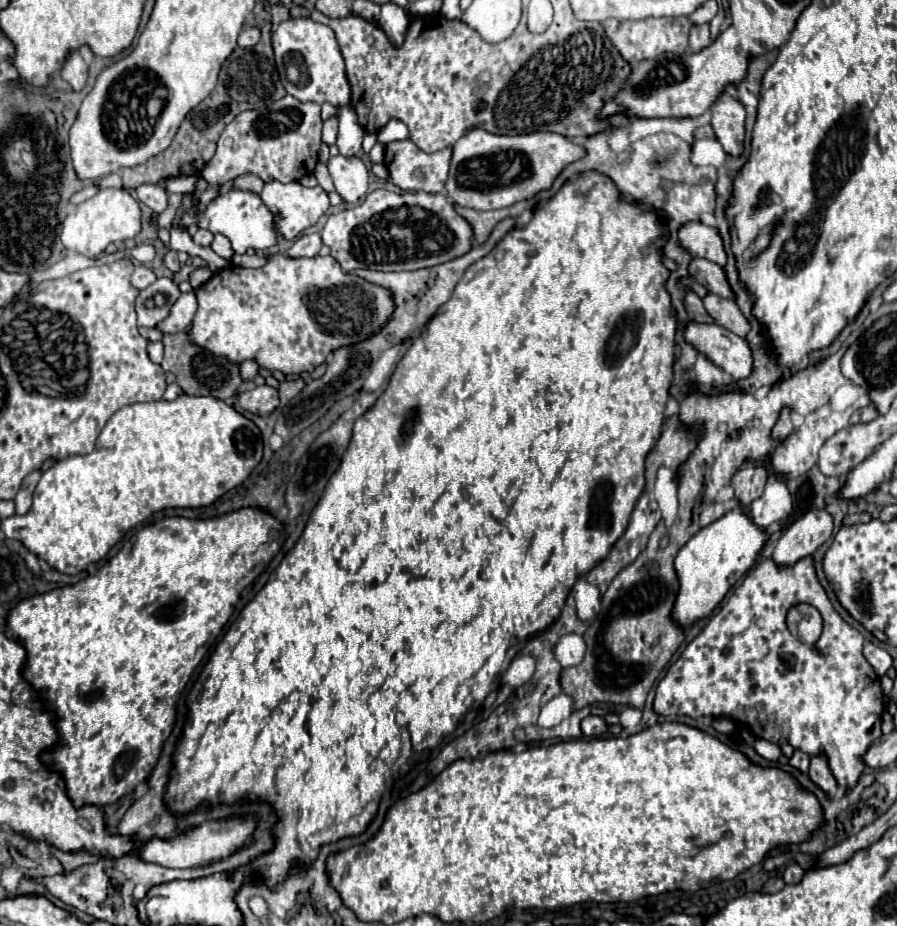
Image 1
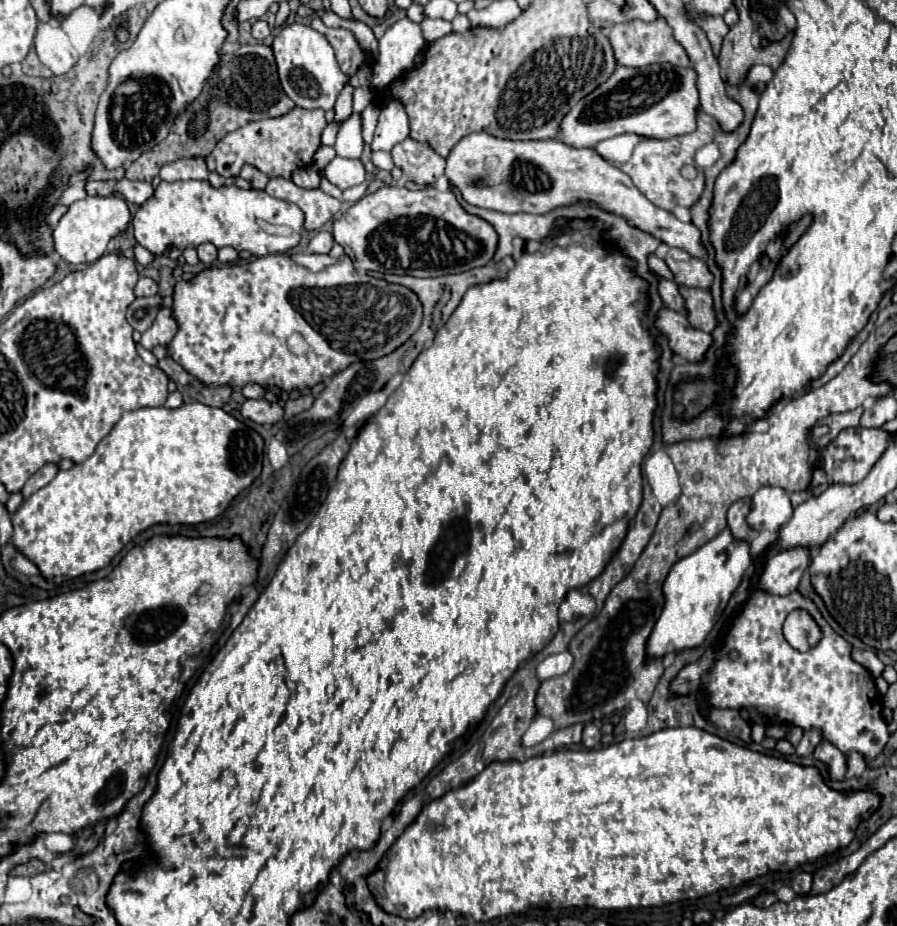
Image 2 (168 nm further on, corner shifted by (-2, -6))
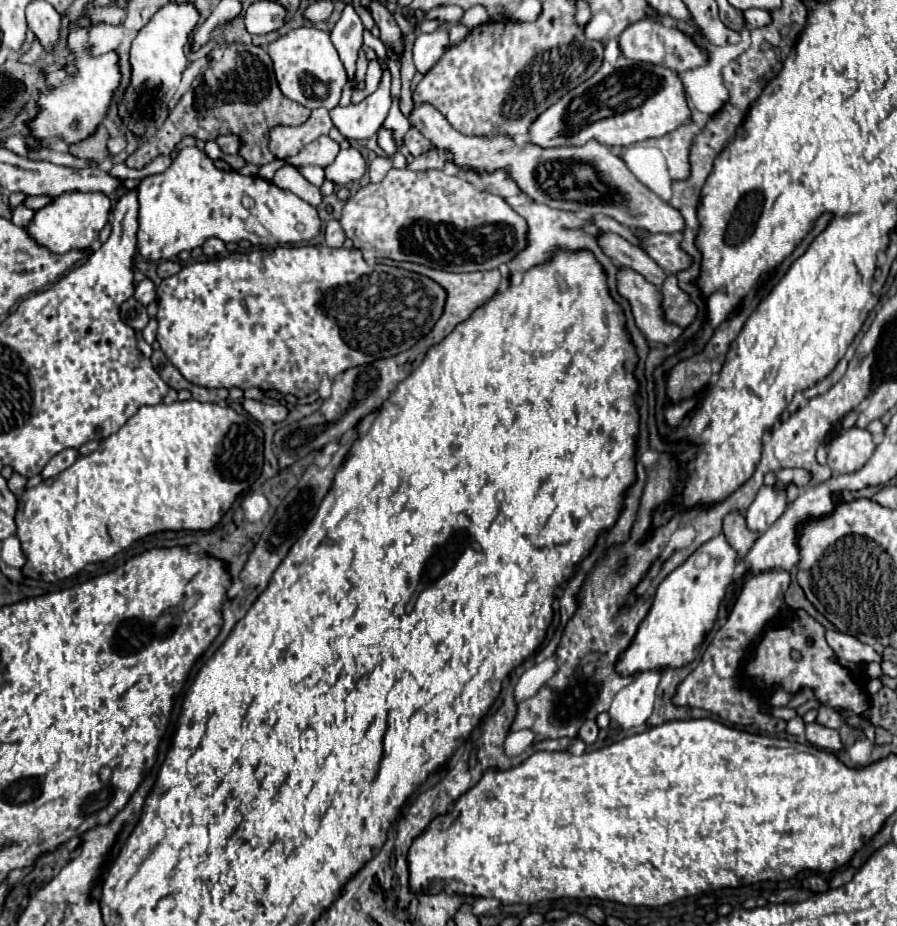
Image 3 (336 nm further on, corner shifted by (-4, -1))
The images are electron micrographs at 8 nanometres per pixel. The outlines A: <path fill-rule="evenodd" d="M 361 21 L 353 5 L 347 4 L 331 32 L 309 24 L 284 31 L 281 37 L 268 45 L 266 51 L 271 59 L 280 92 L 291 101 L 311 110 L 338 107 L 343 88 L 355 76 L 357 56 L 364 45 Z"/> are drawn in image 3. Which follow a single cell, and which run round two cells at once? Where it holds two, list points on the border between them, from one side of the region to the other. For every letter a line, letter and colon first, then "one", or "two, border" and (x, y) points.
A: two, border (330, 32), (330, 41), (338, 53), (348, 79)

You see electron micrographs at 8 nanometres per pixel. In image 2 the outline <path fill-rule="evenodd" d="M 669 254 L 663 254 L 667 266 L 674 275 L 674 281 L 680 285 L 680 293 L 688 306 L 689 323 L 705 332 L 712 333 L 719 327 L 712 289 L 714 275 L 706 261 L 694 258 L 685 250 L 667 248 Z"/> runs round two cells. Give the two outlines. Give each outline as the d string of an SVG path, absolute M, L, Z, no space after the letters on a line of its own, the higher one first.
M670 247L666 251L669 254L663 254L663 258L673 272L677 285L706 291L712 289L714 275L709 271L706 261L694 258L678 248Z
M680 286L679 290L685 300L685 306L688 306L689 323L705 332L712 333L716 330L719 327L719 320L711 292L685 286Z

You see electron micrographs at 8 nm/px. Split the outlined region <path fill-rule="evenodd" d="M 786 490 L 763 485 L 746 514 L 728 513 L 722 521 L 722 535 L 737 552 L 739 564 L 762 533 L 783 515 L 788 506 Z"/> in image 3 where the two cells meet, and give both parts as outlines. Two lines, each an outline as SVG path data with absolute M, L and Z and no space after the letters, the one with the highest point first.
M763 485L744 514L747 528L761 535L783 515L788 506L786 490Z
M740 512L728 513L722 521L722 535L728 545L737 552L739 564L747 556L759 534L747 528L744 514Z

